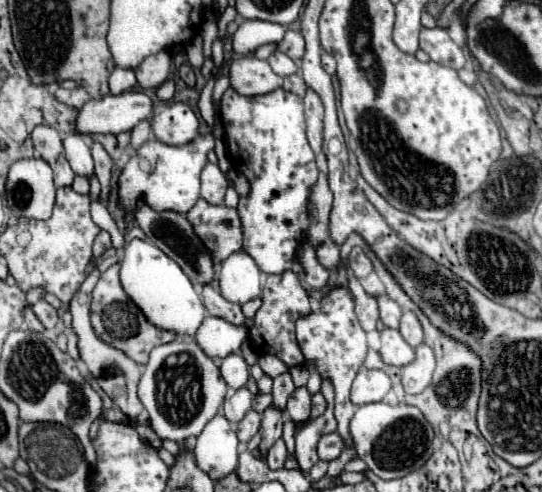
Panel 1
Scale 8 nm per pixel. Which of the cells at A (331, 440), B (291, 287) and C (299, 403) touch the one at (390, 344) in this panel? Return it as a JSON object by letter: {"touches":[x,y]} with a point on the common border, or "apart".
{"A":"apart","B":"apart","C":"apart"}

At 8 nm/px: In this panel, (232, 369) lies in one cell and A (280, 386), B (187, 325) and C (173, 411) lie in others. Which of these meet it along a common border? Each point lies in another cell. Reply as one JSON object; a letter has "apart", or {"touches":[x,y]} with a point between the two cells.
{"A":"apart","B":"apart","C":{"touches":[220,373]}}

